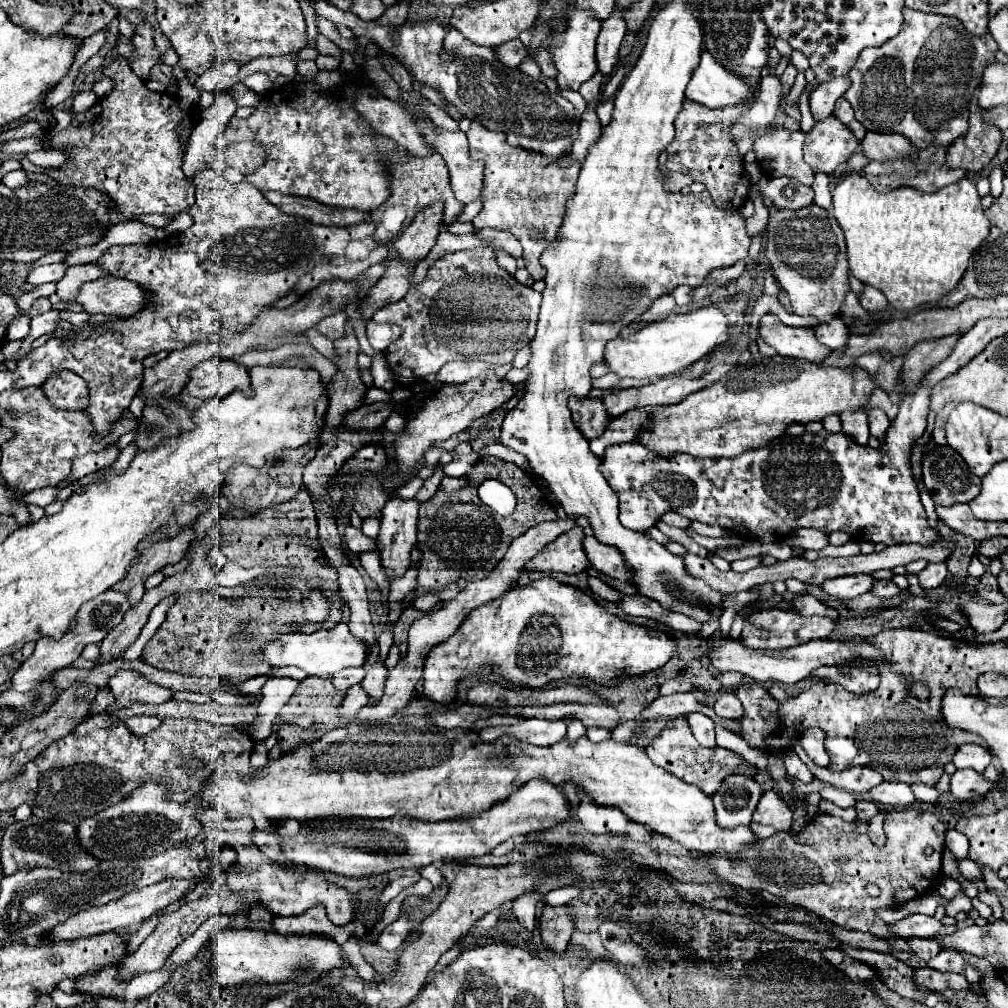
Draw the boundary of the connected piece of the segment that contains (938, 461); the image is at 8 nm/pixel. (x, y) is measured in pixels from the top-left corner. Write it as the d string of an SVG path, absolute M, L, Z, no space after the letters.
M936 444L922 456L922 478L934 504L954 506L966 504L980 494L980 478L976 478L966 462L950 446Z

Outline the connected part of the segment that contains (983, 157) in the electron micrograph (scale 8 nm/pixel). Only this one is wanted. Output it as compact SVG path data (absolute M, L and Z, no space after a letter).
M974 98L974 106L972 106L972 114L968 118L968 132L964 138L958 138L950 148L948 148L948 154L946 154L946 164L950 170L966 170L968 174L976 174L976 172L982 172L990 160L998 154L998 148L1002 144L1004 136L1000 130L996 130L996 126L988 124L982 120L982 110L976 106L976 98Z

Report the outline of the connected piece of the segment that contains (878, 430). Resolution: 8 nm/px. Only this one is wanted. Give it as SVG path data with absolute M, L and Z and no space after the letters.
M880 408L868 410L868 420L870 420L870 434L876 436L878 440L884 440L886 438L886 430L890 426L890 420L884 414L884 410L880 410Z

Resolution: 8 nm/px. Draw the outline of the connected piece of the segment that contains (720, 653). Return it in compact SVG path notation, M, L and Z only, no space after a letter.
M854 638L852 642L844 642L844 644L834 642L834 640L812 640L812 642L804 642L804 644L786 648L786 650L752 650L752 648L746 648L738 640L714 640L708 648L708 654L710 654L712 666L720 672L736 670L736 672L742 672L744 676L750 676L752 680L756 680L760 684L764 684L766 680L778 680L788 686L806 678L814 668L842 666L848 662L852 664L852 658L856 654L866 656L866 658L880 658L880 652L874 646L870 646L858 638Z

